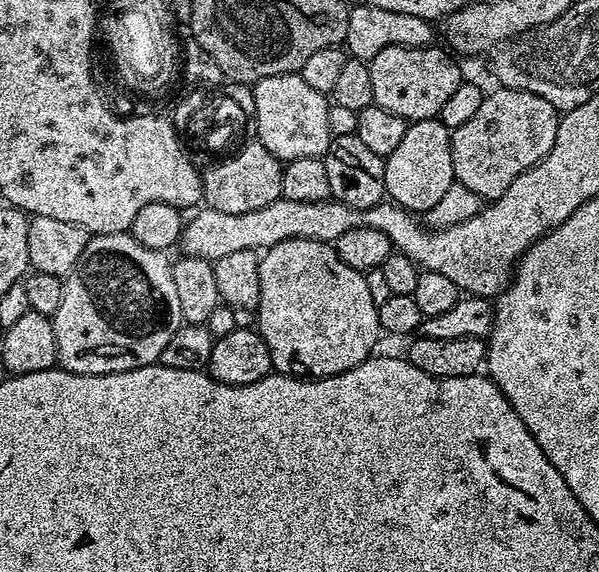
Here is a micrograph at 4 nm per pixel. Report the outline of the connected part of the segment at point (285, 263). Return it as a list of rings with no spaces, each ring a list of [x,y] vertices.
[[[290,239],[289,241],[281,241],[277,245],[266,248],[266,250],[262,252],[259,260],[259,276],[261,277],[261,297],[259,298],[257,308],[257,316],[259,315],[257,330],[269,349],[272,368],[274,368],[278,374],[322,379],[328,375],[345,373],[349,369],[361,365],[366,359],[372,358],[374,351],[371,350],[374,349],[375,342],[381,338],[379,309],[375,306],[373,296],[369,294],[366,274],[357,269],[353,269],[349,265],[345,265],[345,261],[341,261],[341,257],[336,253],[332,244],[313,241],[312,239]]]

